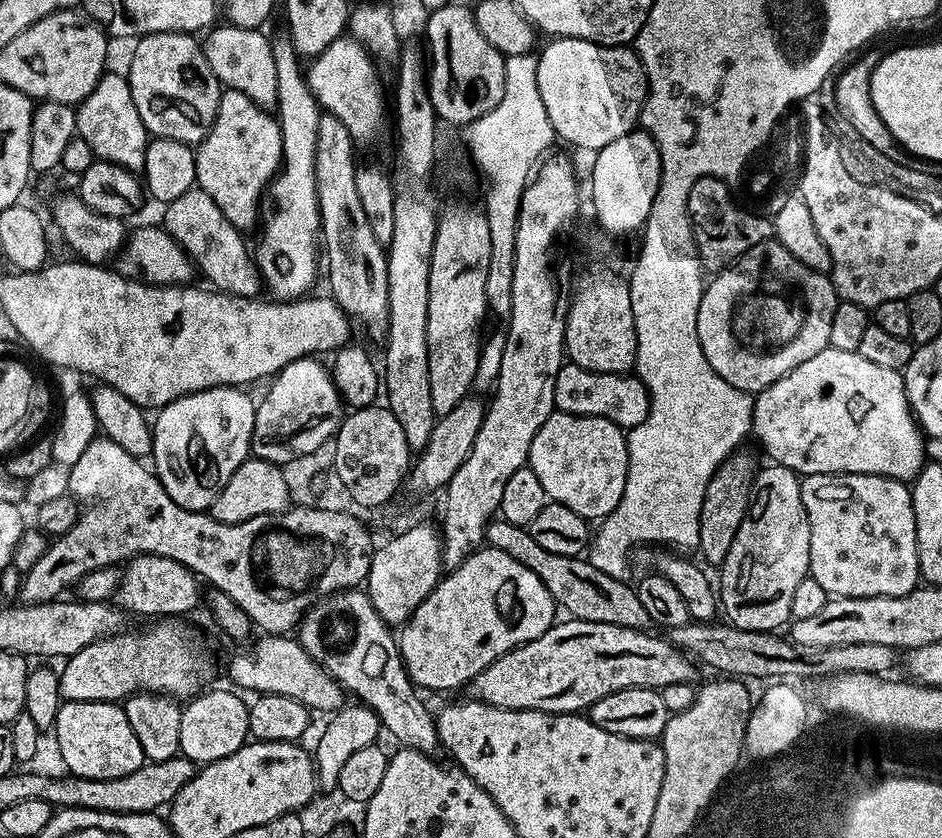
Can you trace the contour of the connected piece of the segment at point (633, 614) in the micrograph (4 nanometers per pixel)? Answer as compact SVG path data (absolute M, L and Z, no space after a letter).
M493 518L488 521L488 529L484 539L487 547L502 550L506 554L510 554L510 558L514 558L514 562L522 562L522 566L526 566L526 570L534 570L534 574L538 574L538 578L542 578L542 586L546 586L546 590L550 590L554 602L563 611L565 608L571 619L622 626L639 632L647 632L653 627L650 614L646 614L646 609L642 607L635 587L618 578L610 578L610 574L602 574L602 570L598 570L598 566L594 566L587 558L567 556L566 554L550 554L550 550L546 550L544 547L538 546L538 542L534 542L534 538L529 534L527 528L514 526L502 518Z

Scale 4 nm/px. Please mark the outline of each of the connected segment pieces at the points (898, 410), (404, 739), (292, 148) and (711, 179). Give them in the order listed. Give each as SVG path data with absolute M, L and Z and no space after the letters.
M831 346L778 378L778 382L769 388L755 393L751 435L756 436L757 442L764 447L771 463L789 468L801 477L853 472L911 482L926 463L926 437L908 405L903 375L862 358L860 352L847 352Z
M345 590L336 592L333 596L326 596L316 601L304 614L298 625L298 639L300 644L324 667L330 676L339 682L340 687L347 693L352 692L357 701L368 705L373 712L380 716L380 722L385 733L388 732L405 748L413 748L419 752L435 753L440 744L440 735L436 733L436 716L420 701L418 691L408 671L404 668L404 660L400 657L397 637L393 629L385 624L384 619L374 610L367 591Z
M286 34L275 37L272 40L272 53L274 54L274 70L278 74L278 94L274 105L274 115L279 120L282 130L284 159L279 172L272 177L268 187L264 189L264 195L260 197L259 215L262 217L262 224L264 220L264 233L257 238L256 248L254 244L254 259L256 267L260 269L263 287L267 291L269 288L273 292L269 293L277 301L298 300L307 297L313 291L312 283L316 280L316 256L318 260L322 252L320 206L316 189L316 143L322 109L316 103L314 94L310 90L301 57L297 56L292 39Z
M700 176L690 190L688 223L691 224L692 236L696 239L696 255L705 269L726 268L754 245L773 239L772 222L767 215L755 216L744 209L747 207L733 200L732 193L726 190L726 186L716 176Z

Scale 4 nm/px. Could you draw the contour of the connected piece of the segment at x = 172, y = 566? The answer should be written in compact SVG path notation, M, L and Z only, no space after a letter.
M134 556L123 565L120 574L120 585L114 597L117 608L125 613L137 612L140 616L152 616L148 618L180 618L183 612L192 612L196 603L201 603L202 590L200 594L201 581L197 573L191 572L182 562L174 562L174 558L162 558L161 556Z

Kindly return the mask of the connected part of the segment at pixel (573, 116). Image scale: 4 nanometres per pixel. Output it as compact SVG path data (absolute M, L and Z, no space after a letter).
M552 38L544 49L539 49L538 94L542 94L542 106L550 118L550 129L557 132L568 144L576 148L585 148L589 154L610 146L614 138L622 138L637 127L640 111L644 108L644 98L648 94L648 82L640 58L631 47L607 48L594 42L578 38Z

